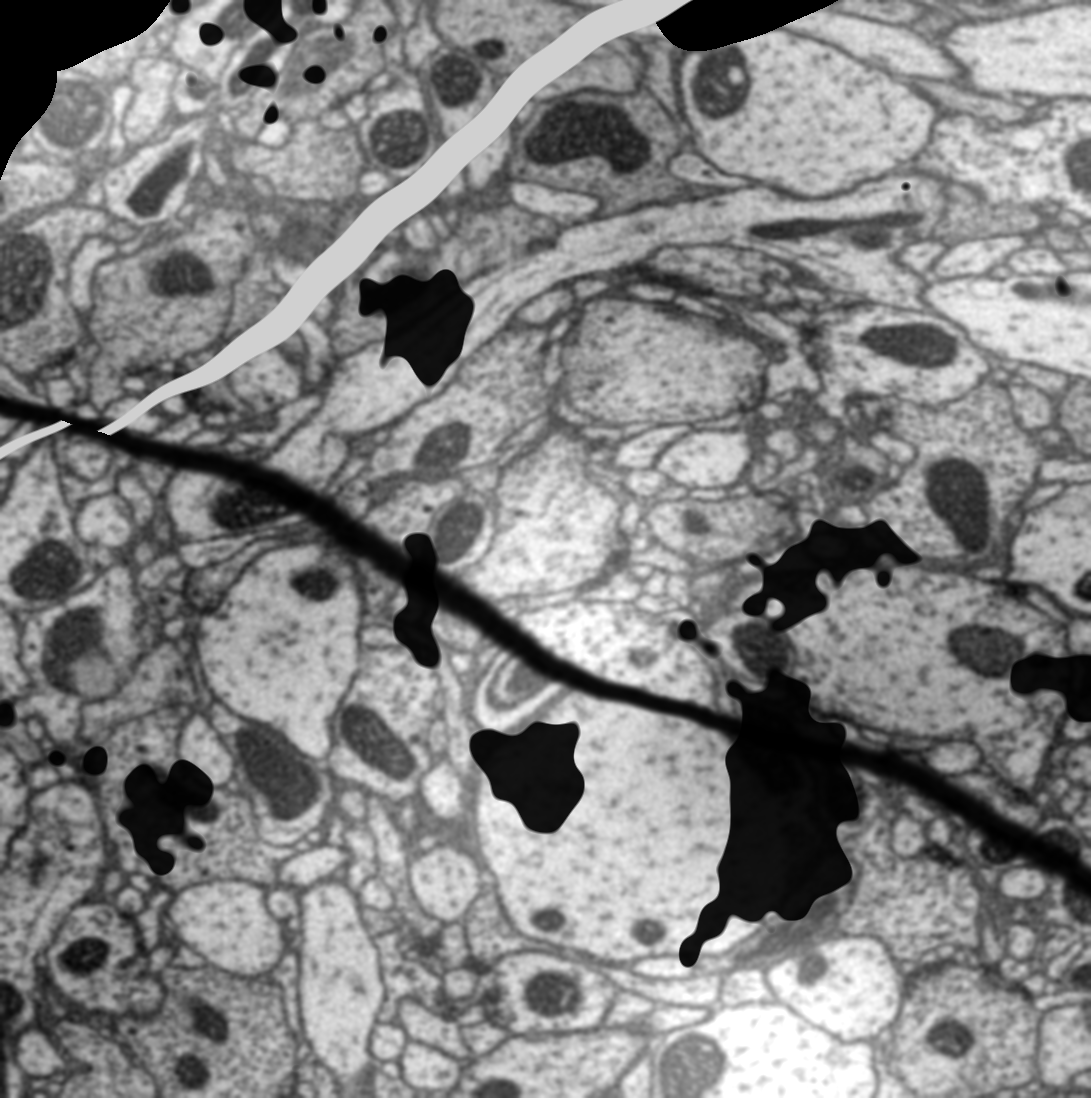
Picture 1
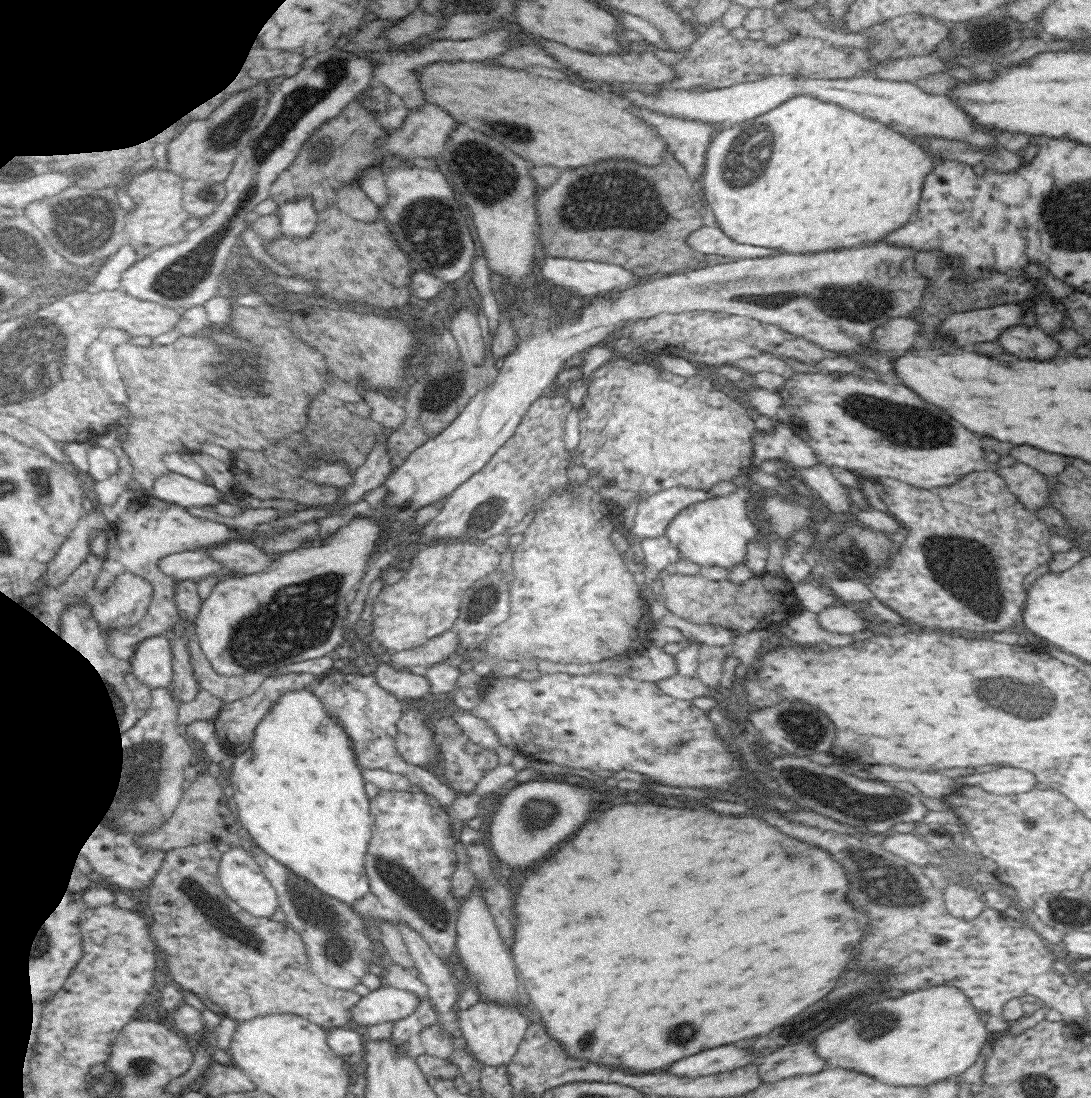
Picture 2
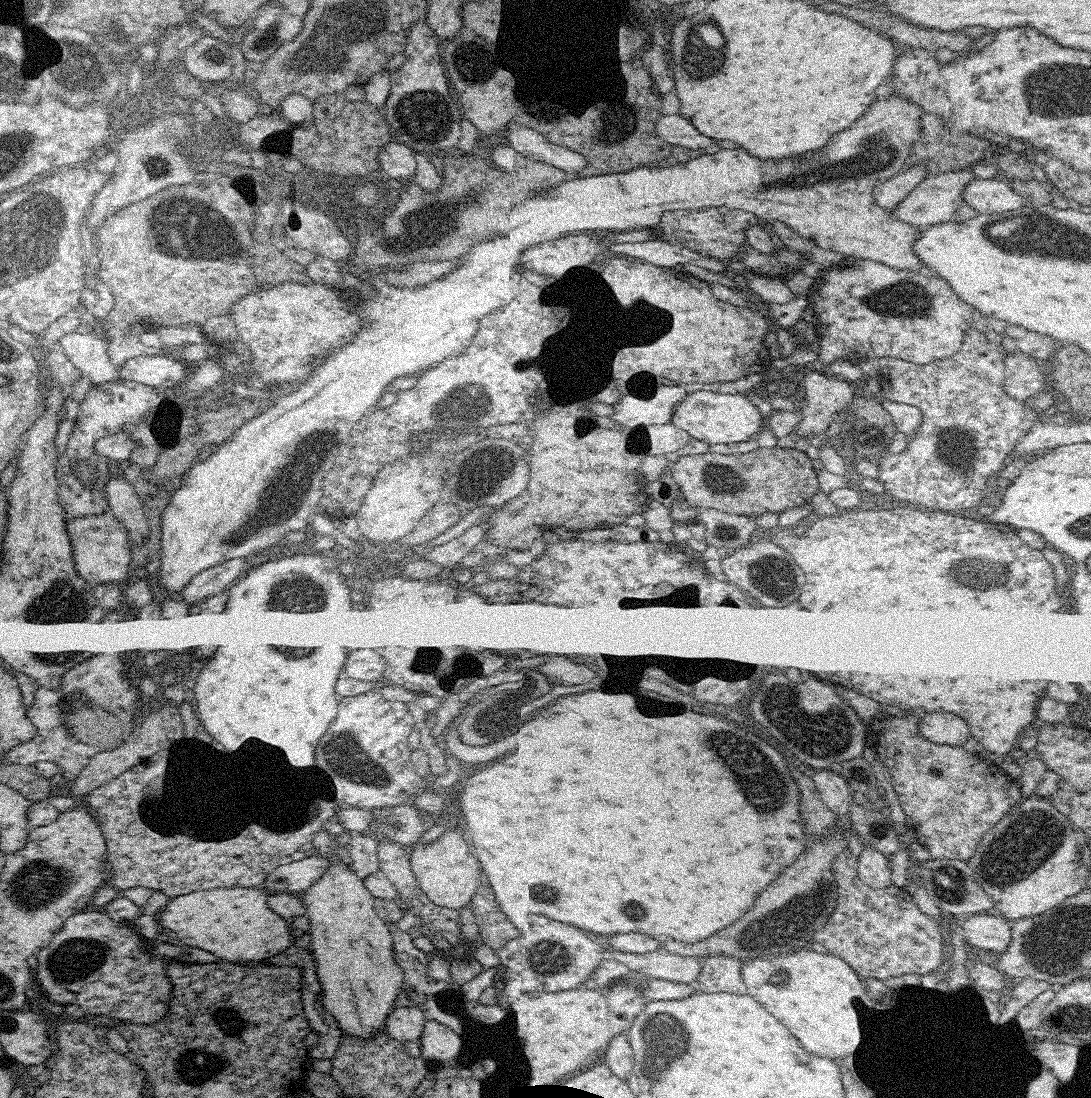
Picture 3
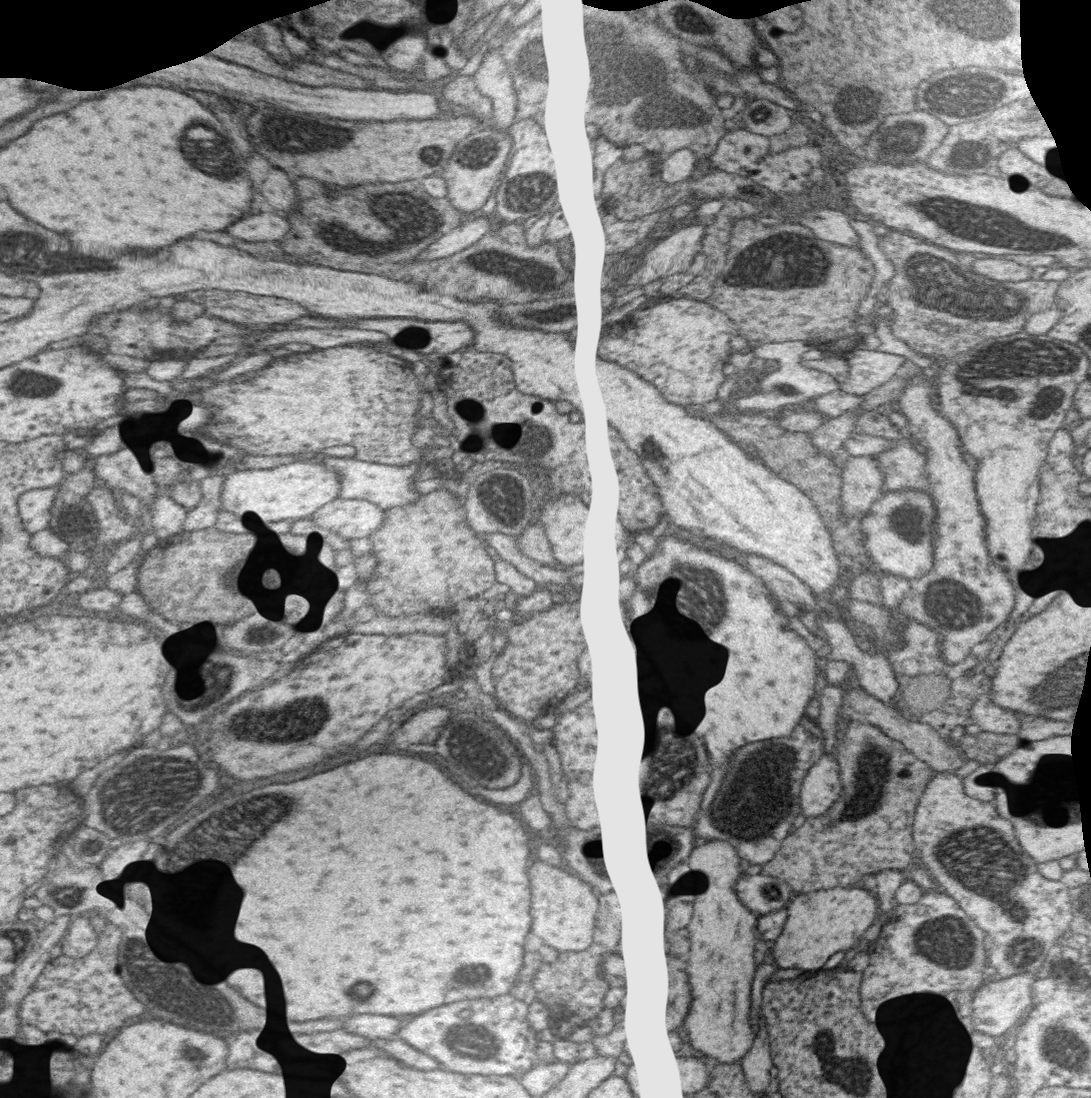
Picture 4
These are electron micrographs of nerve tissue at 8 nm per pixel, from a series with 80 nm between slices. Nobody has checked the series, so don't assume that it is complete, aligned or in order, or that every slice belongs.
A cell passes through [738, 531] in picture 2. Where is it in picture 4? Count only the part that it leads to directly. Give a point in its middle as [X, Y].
[290, 492]

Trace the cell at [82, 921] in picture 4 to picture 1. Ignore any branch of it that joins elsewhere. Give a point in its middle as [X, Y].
[909, 838]

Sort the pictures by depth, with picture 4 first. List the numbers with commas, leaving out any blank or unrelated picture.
4, 3, 1, 2

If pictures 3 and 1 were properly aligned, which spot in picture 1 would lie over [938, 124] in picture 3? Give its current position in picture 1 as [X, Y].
[980, 193]

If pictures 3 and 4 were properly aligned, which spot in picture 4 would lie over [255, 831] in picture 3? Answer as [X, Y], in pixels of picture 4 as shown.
[779, 834]

